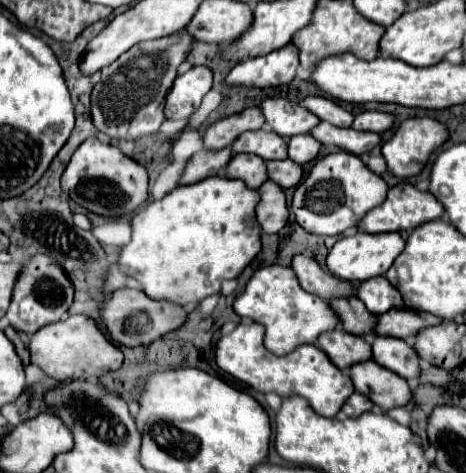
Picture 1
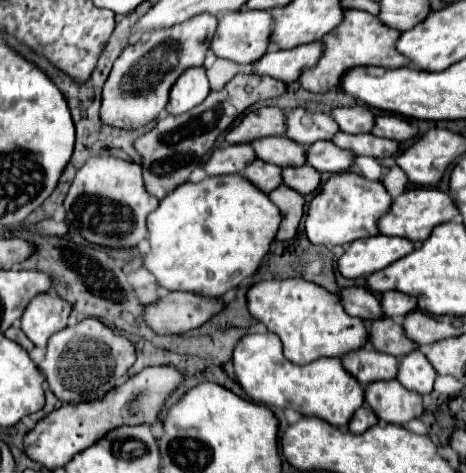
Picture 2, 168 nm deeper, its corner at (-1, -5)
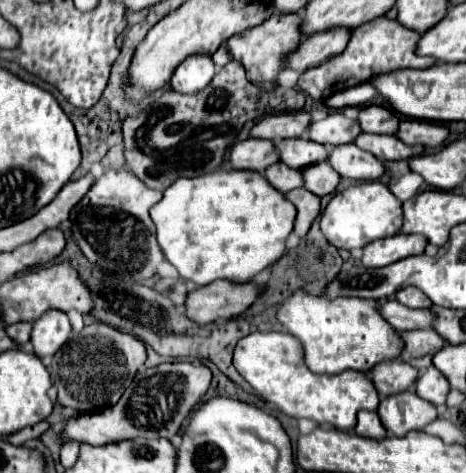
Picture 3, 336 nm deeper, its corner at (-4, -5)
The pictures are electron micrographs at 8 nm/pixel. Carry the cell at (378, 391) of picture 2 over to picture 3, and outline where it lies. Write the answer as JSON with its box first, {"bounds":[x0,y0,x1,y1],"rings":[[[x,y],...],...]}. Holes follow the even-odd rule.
{"bounds":[378,390,438,436],"rings":[[[414,390],[384,398],[378,414],[392,436],[406,436],[412,430],[424,430],[426,424],[438,418],[436,408],[428,400],[422,400]]]}

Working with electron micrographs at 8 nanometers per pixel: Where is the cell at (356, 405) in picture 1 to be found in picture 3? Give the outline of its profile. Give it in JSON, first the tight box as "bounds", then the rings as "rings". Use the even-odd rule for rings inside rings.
{"bounds":[356,410,388,440],"rings":[[[360,410],[358,412],[358,424],[356,424],[356,434],[362,438],[372,438],[372,440],[382,440],[388,436],[384,424],[380,422],[378,412],[368,412],[368,410]]]}

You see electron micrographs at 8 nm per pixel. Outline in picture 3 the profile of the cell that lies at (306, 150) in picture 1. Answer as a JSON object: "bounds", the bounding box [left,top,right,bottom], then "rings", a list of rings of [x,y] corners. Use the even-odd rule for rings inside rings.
{"bounds":[328,144,384,180],"rings":[[[344,144],[330,150],[328,162],[332,168],[350,180],[378,180],[384,176],[384,164],[370,152],[360,150],[356,144]]]}

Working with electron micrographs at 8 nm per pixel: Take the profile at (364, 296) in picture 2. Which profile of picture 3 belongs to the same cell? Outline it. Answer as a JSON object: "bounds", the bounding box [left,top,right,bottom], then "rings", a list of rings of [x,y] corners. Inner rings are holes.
{"bounds":[380,300,436,330],"rings":[[[398,300],[380,302],[380,314],[398,330],[426,330],[432,328],[436,314],[430,310],[412,310],[402,306]]]}

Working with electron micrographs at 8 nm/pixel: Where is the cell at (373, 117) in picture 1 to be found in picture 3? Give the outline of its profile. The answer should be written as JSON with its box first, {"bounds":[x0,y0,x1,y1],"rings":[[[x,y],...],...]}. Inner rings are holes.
{"bounds":[396,120,450,148],"rings":[[[402,120],[396,136],[408,146],[422,144],[422,146],[436,148],[444,144],[448,134],[450,130],[442,124],[432,124],[432,122],[422,122],[422,120]]]}

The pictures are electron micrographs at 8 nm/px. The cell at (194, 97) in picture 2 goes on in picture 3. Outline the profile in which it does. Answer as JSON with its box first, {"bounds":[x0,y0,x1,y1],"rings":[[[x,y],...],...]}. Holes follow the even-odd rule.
{"bounds":[170,54,214,94],"rings":[[[196,54],[188,56],[180,68],[174,70],[170,78],[170,88],[180,94],[192,94],[200,92],[208,86],[208,82],[214,76],[214,62],[208,54]]]}

